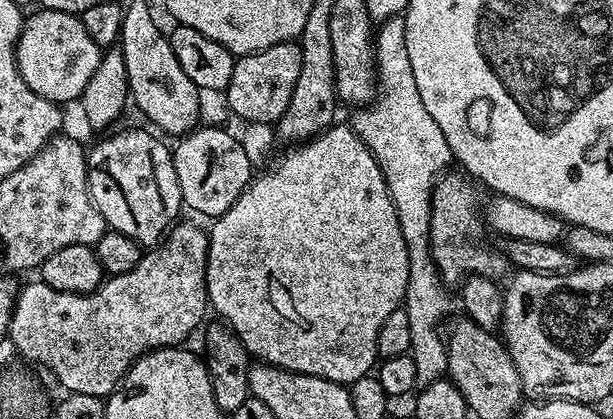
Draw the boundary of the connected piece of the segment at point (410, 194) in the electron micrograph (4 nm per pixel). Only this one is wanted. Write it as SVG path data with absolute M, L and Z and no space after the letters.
M392 18L378 29L376 37L376 67L377 67L377 95L370 104L360 107L352 120L350 127L369 146L375 156L375 161L381 166L397 216L401 222L401 232L405 234L405 244L409 250L409 286L405 307L409 314L409 328L411 330L411 350L409 355L417 366L417 378L420 385L426 386L444 379L447 376L447 342L444 329L439 329L447 311L451 308L451 296L448 285L444 284L441 274L431 257L431 192L419 192L419 172L439 172L443 174L453 164L451 147L445 142L445 134L441 134L441 126L433 122L429 110L425 110L425 102L421 102L421 94L417 91L417 81L413 78L413 65L409 62L409 42L406 41L406 19Z

